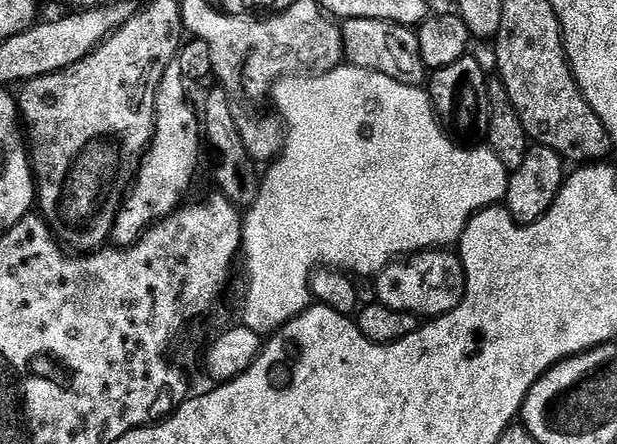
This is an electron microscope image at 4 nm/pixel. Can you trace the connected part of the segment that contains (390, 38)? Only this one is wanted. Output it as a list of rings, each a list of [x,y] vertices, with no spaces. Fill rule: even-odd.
[[[348,19],[342,24],[341,34],[343,53],[350,66],[376,71],[410,87],[419,87],[428,78],[428,68],[421,61],[418,34],[410,26],[383,20]]]

